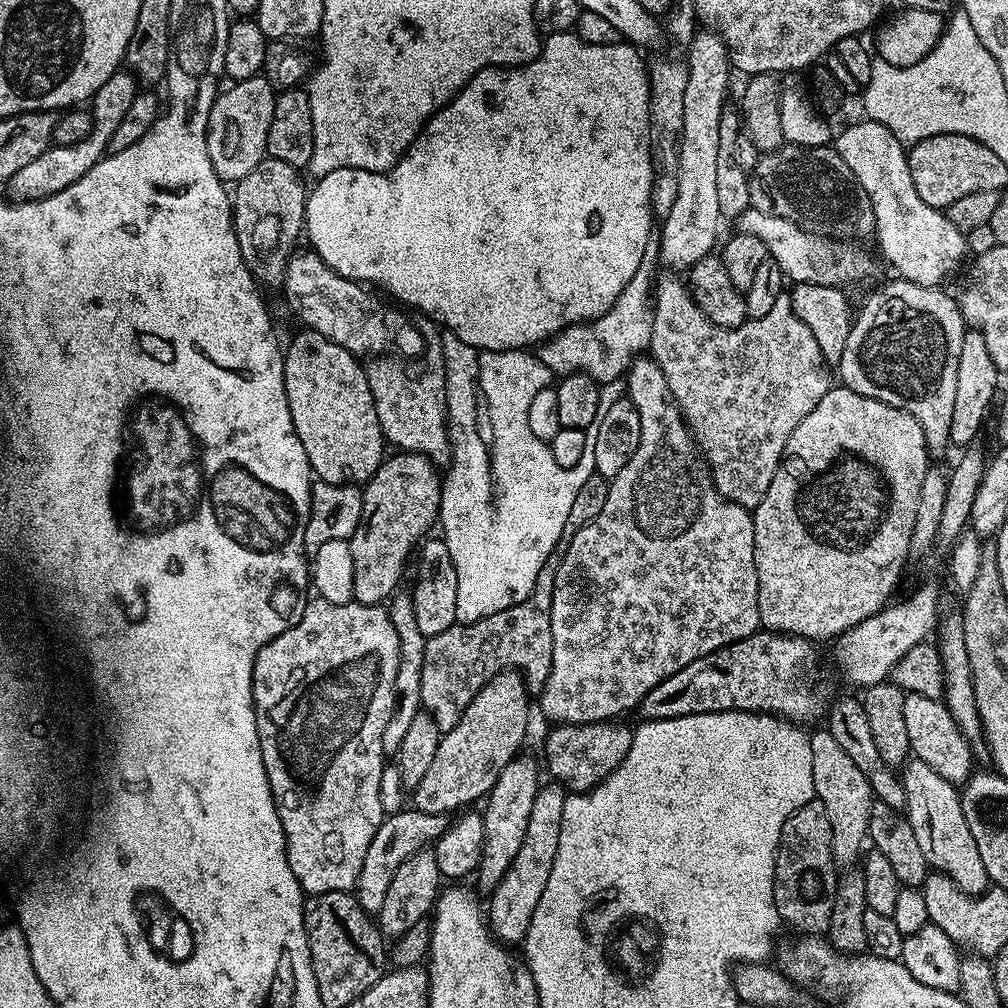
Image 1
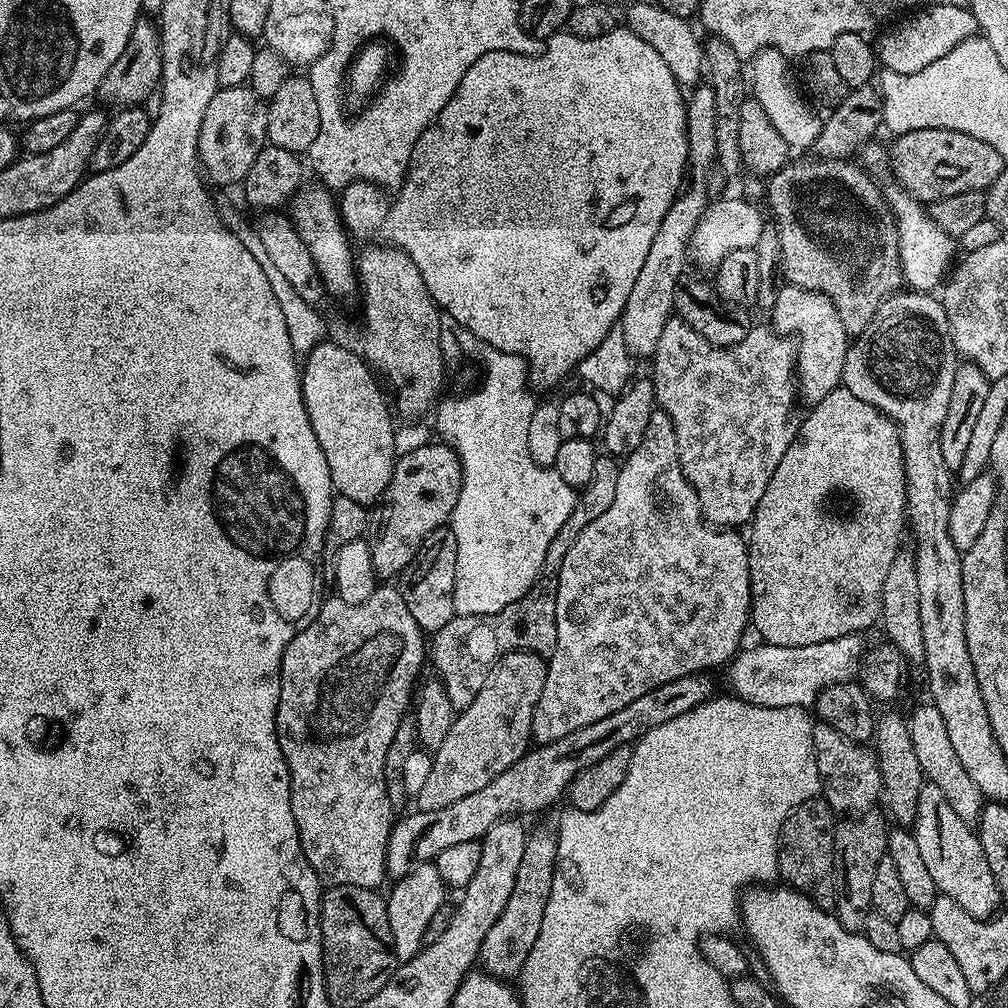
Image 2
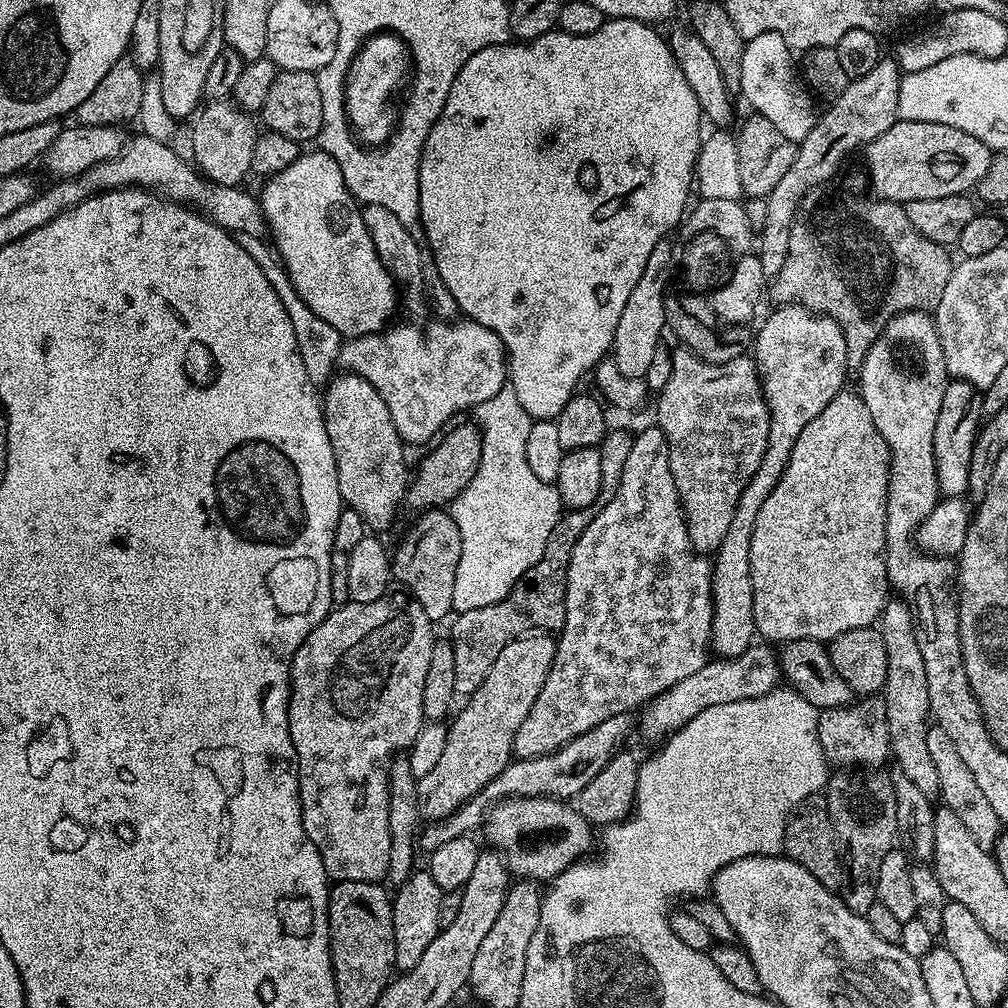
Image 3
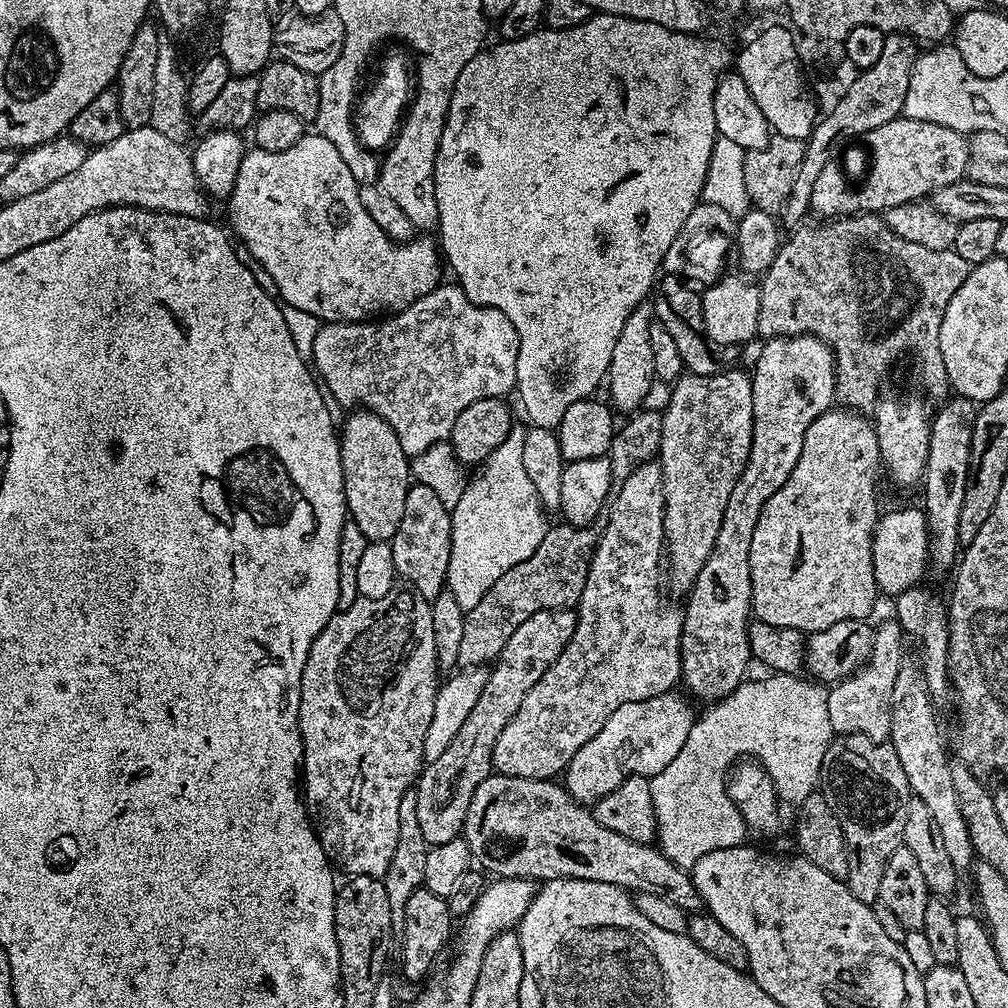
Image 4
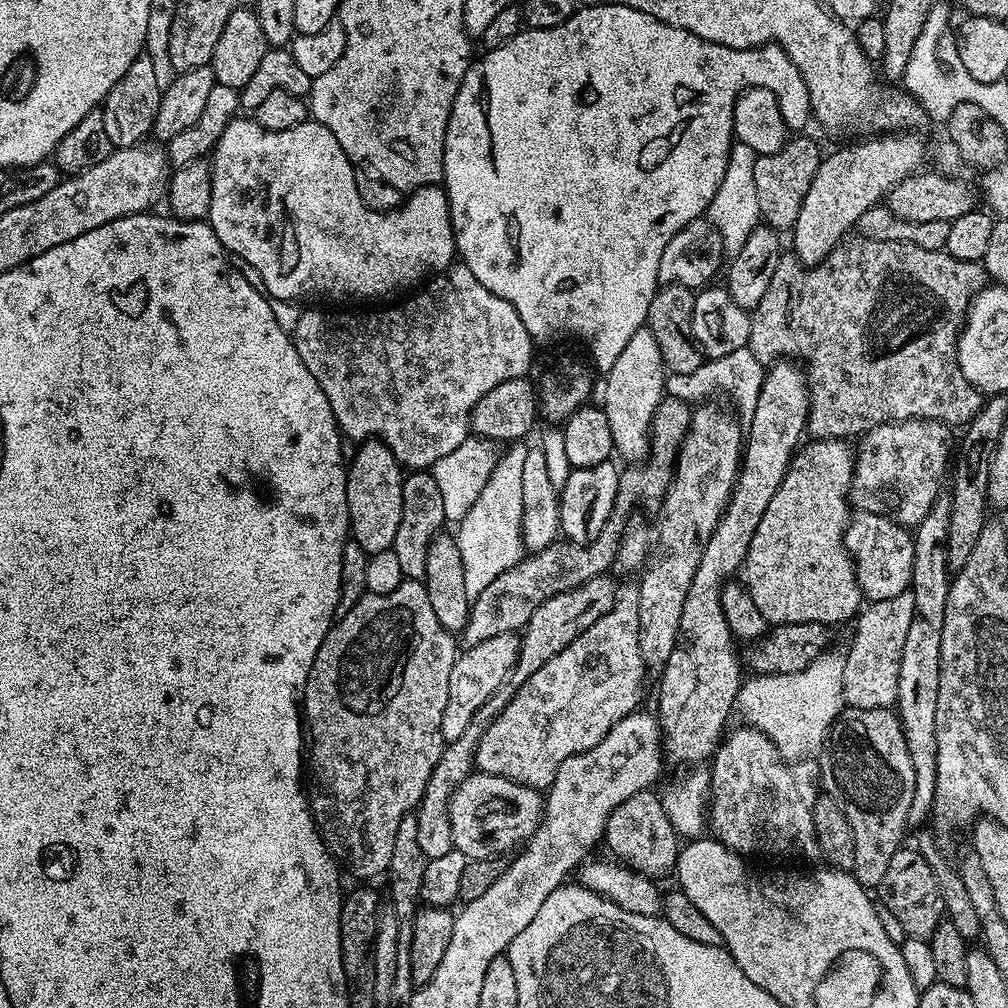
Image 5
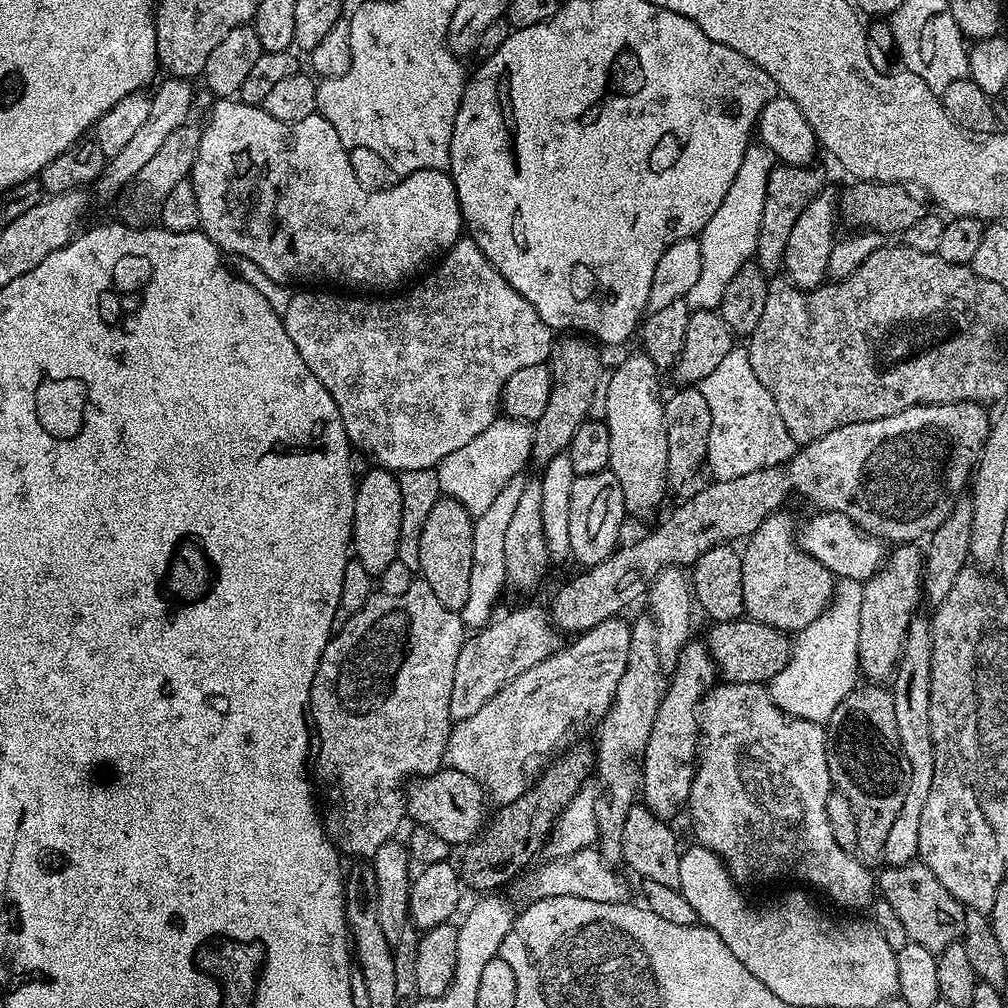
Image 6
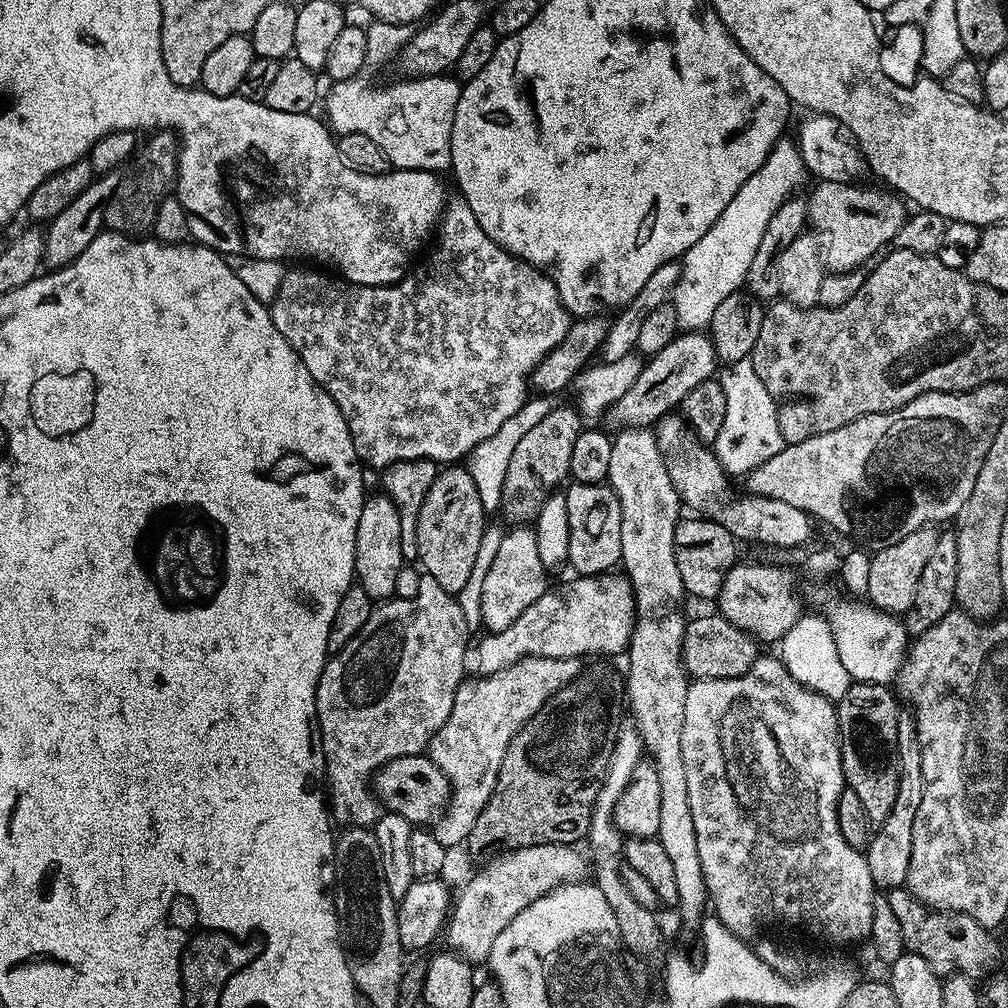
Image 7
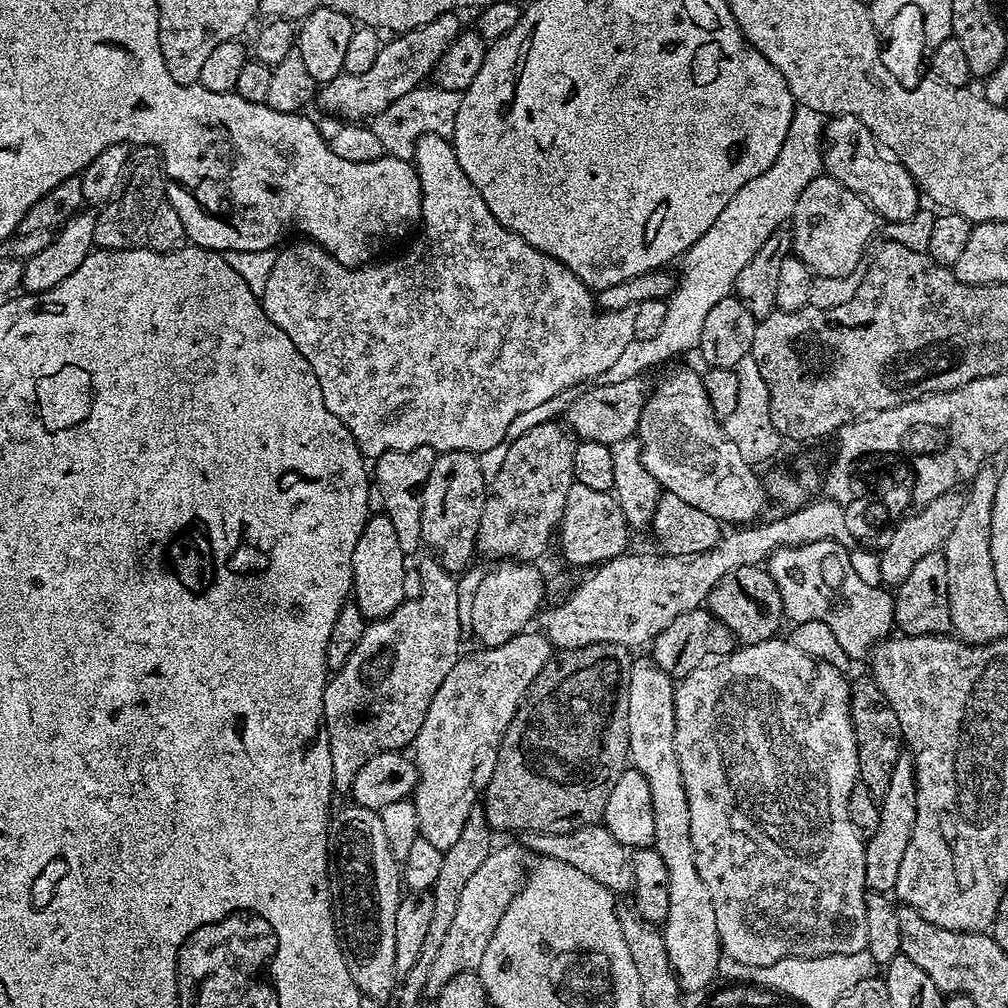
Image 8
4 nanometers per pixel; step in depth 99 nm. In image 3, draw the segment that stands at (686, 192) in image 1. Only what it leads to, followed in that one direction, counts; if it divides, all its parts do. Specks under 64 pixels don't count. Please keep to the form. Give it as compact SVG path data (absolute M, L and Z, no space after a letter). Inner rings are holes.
M665 238L650 250L650 259L646 262L646 270L642 270L642 278L634 285L630 299L622 310L622 318L618 318L618 330L614 330L614 342L610 360L618 366L618 370L628 379L645 379L654 352L662 346L660 335L665 335L664 298L670 291L668 279L674 272L674 244Z

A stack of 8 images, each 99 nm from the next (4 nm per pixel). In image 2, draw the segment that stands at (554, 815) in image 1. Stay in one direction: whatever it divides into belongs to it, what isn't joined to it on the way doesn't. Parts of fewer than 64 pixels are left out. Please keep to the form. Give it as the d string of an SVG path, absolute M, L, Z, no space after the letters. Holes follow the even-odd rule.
M548 828L531 829L528 832L526 850L522 850L522 863L518 866L518 875L514 878L514 891L510 894L510 899L506 901L506 907L498 917L498 922L490 926L490 934L480 947L479 963L483 971L489 976L497 976L505 982L519 977L522 966L538 938L538 930L542 930L542 914L546 914L546 898L550 898L550 886L552 885L552 869L556 867L556 832Z

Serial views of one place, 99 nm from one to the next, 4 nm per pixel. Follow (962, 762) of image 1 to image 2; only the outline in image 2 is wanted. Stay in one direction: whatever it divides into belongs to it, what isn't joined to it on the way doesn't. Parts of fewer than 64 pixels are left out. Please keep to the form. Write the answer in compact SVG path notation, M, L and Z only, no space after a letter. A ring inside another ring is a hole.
M924 702L913 710L912 716L909 715L907 721L910 742L914 742L914 755L918 758L918 766L922 766L925 781L938 786L938 790L946 794L946 802L950 802L950 807L957 812L958 818L962 818L962 822L973 826L979 825L980 812L986 803L984 795L971 780L970 774L966 774L958 753L954 751L954 745L950 742L942 714L938 714L938 706Z

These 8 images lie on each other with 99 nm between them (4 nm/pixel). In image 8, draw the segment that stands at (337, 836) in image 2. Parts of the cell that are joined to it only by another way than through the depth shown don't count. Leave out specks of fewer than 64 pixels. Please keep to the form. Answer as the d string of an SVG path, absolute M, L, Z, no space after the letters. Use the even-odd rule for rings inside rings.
M428 554L422 563L422 594L411 601L412 612L397 610L386 618L373 620L365 627L362 638L354 654L331 673L324 688L324 725L330 738L330 766L332 783L337 789L351 789L354 774L374 754L379 752L399 752L407 749L415 741L418 730L428 713L438 686L446 682L446 674L454 670L461 658L460 631L462 625L458 614L457 577L442 567L435 555Z

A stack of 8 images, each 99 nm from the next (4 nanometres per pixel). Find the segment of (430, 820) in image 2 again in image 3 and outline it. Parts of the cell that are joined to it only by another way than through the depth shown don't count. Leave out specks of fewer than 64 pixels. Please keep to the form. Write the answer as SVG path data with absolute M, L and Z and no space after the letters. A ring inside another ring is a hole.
M627 712L614 714L606 718L606 722L598 722L594 730L586 730L586 734L578 734L566 746L554 750L550 754L542 754L538 758L528 758L521 760L513 759L512 763L498 774L482 789L474 798L470 798L454 814L450 814L445 820L438 820L429 823L422 832L422 844L425 849L431 850L439 846L442 842L450 842L450 838L467 836L475 833L488 818L488 813L492 811L494 805L499 804L502 800L508 800L512 796L548 796L552 800L571 801L610 762L610 758L616 755L625 747L624 739L634 732L634 720Z

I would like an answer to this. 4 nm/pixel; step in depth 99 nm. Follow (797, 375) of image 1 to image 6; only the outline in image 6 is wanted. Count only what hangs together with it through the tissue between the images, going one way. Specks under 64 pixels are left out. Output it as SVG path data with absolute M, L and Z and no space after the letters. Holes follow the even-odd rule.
M643 614L630 627L630 654L626 654L626 670L618 681L618 690L612 699L610 710L598 725L600 737L594 743L594 772L600 775L600 796L594 799L594 818L598 847L603 860L612 867L623 863L621 838L626 814L634 806L635 798L641 791L641 757L650 738L654 718L660 709L660 697L664 688L663 669L658 658L656 645L656 623L651 615Z

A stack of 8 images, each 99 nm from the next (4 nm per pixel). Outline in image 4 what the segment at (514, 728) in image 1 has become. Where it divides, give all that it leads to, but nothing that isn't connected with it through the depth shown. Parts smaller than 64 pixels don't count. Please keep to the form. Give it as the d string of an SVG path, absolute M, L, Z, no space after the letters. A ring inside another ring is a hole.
M551 608L538 614L530 614L530 618L526 618L526 622L522 622L522 626L514 630L514 634L510 634L506 646L502 646L499 656L488 672L486 686L482 686L482 695L474 705L474 710L470 710L466 722L462 722L458 735L451 740L450 746L446 746L446 751L439 758L431 761L421 771L414 791L418 798L418 823L428 846L450 842L463 833L466 810L470 806L470 798L474 798L474 790L478 790L478 786L482 786L482 782L486 782L486 778L493 775L492 759L498 734L502 734L502 730L506 730L506 722L510 722L510 718L518 714L526 694L530 694L530 686L534 686L534 682L538 682L538 678L542 678L542 674L550 670L550 666L560 657L562 650L566 650L576 629L576 617L577 613L572 608Z

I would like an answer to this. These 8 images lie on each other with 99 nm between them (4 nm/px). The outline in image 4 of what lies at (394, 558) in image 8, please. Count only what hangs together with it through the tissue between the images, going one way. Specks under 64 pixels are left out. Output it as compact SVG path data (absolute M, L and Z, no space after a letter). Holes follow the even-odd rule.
M367 410L353 411L344 420L338 435L348 516L356 523L358 530L366 534L369 542L391 542L398 530L398 522L402 522L402 509L406 506L406 494L410 487L410 457L402 450L402 442L398 442L398 434L394 434L392 427L381 416Z

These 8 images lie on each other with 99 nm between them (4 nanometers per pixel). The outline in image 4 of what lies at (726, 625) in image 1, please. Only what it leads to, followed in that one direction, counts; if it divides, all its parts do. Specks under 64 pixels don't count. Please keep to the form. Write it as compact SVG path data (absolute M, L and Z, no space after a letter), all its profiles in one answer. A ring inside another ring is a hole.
M659 463L643 464L624 477L615 489L603 524L604 533L599 533L592 562L588 565L586 586L580 595L574 634L550 670L546 670L546 674L542 674L542 678L530 686L530 694L526 694L518 714L506 722L506 730L498 734L492 767L499 775L531 780L559 777L567 768L570 758L574 758L574 754L578 754L578 750L582 750L582 746L586 746L586 742L590 742L590 738L594 738L594 734L606 726L606 718L610 718L618 706L654 698L663 692L673 691L681 683L680 635L684 613L679 603L676 605L660 600L666 545L664 483Z

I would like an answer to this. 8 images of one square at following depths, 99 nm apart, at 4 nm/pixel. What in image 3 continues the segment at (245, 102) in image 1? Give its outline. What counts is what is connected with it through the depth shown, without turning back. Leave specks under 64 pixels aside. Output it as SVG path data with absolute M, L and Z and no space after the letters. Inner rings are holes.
M228 100L205 103L195 117L196 125L190 128L194 142L195 167L213 184L240 186L252 172L254 142L258 135L258 124L251 115L237 108Z

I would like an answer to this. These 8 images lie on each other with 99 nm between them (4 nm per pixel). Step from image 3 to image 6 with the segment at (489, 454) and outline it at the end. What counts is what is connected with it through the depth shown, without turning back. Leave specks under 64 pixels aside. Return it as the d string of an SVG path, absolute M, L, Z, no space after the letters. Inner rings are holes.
M517 478L502 486L502 494L494 498L487 510L474 520L474 566L470 566L470 594L466 597L466 606L459 612L460 620L468 630L479 630L493 619L492 610L500 590L506 586L506 530L510 518L518 506L518 498L522 494L525 481Z

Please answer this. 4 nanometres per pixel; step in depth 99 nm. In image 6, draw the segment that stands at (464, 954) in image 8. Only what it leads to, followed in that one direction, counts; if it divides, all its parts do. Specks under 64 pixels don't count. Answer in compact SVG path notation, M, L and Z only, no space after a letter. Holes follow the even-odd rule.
M599 847L583 848L569 856L558 856L548 858L543 861L545 864L537 866L533 872L531 870L523 873L524 881L520 884L520 892L525 896L525 901L531 902L542 898L586 898L589 902L610 902L611 904L623 904L629 899L628 884L619 876L617 869L608 865L600 854Z

